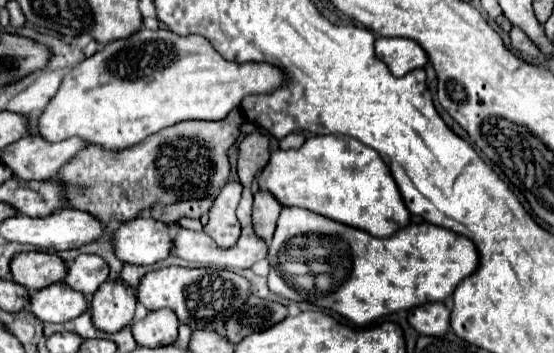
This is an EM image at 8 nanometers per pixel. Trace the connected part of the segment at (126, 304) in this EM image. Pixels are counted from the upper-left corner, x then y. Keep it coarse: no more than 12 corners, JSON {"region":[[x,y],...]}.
{"region":[[123,280],[93,294],[93,324],[119,332],[133,320],[137,296]]}

